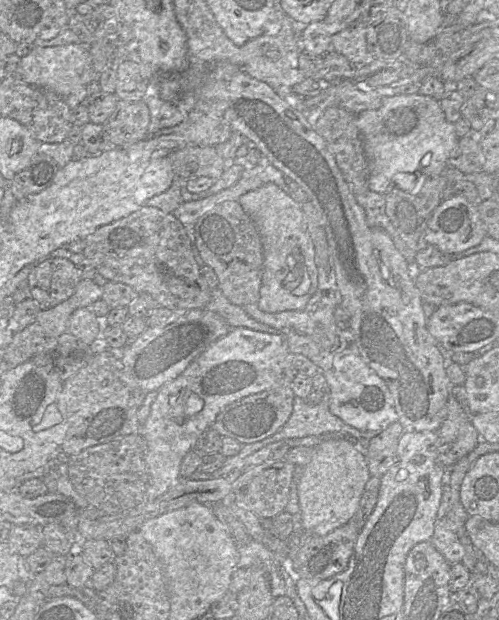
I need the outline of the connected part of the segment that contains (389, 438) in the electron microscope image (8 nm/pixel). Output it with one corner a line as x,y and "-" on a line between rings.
393,422
371,439
367,447
367,464
371,476
383,476
398,462
397,448
404,431
401,423

